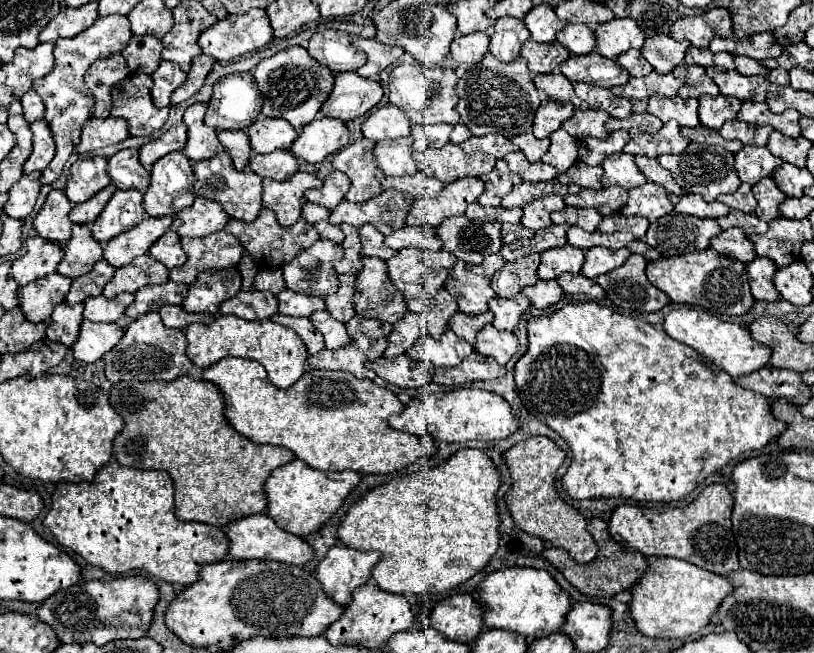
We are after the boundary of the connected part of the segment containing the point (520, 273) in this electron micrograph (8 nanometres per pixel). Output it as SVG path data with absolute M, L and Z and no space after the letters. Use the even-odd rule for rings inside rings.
M532 253L528 257L522 257L518 261L506 263L494 277L492 277L492 289L498 297L514 297L524 287L534 285L538 281L536 269L540 263L540 255Z

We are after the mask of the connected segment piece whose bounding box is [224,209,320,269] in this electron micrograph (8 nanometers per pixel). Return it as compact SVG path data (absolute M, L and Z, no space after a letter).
M262 209L262 211L260 211L260 217L258 217L254 223L244 223L244 221L230 219L228 225L224 227L224 231L228 231L228 233L234 235L234 237L238 237L240 243L244 245L244 249L250 253L250 257L252 257L252 259L258 263L258 267L262 267L262 269L274 269L274 267L286 265L286 263L292 261L302 249L310 247L310 245L320 237L320 235L316 233L316 229L314 229L308 221L304 221L304 219L296 221L296 225L292 225L292 227L288 227L288 229L280 227L278 221L276 221L276 217L274 217L274 213L268 211L268 209Z

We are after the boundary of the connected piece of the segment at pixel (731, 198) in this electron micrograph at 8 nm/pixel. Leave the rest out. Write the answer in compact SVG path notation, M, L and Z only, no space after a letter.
M742 183L736 193L718 197L718 201L726 203L730 209L738 209L738 211L744 211L744 213L752 213L756 209L756 199L754 199L752 187L748 183Z

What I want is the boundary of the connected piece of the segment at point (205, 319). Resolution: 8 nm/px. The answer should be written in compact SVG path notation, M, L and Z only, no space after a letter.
M164 305L160 311L162 323L166 327L174 327L174 329L186 329L190 323L212 323L214 317L208 313L186 313L180 305Z

